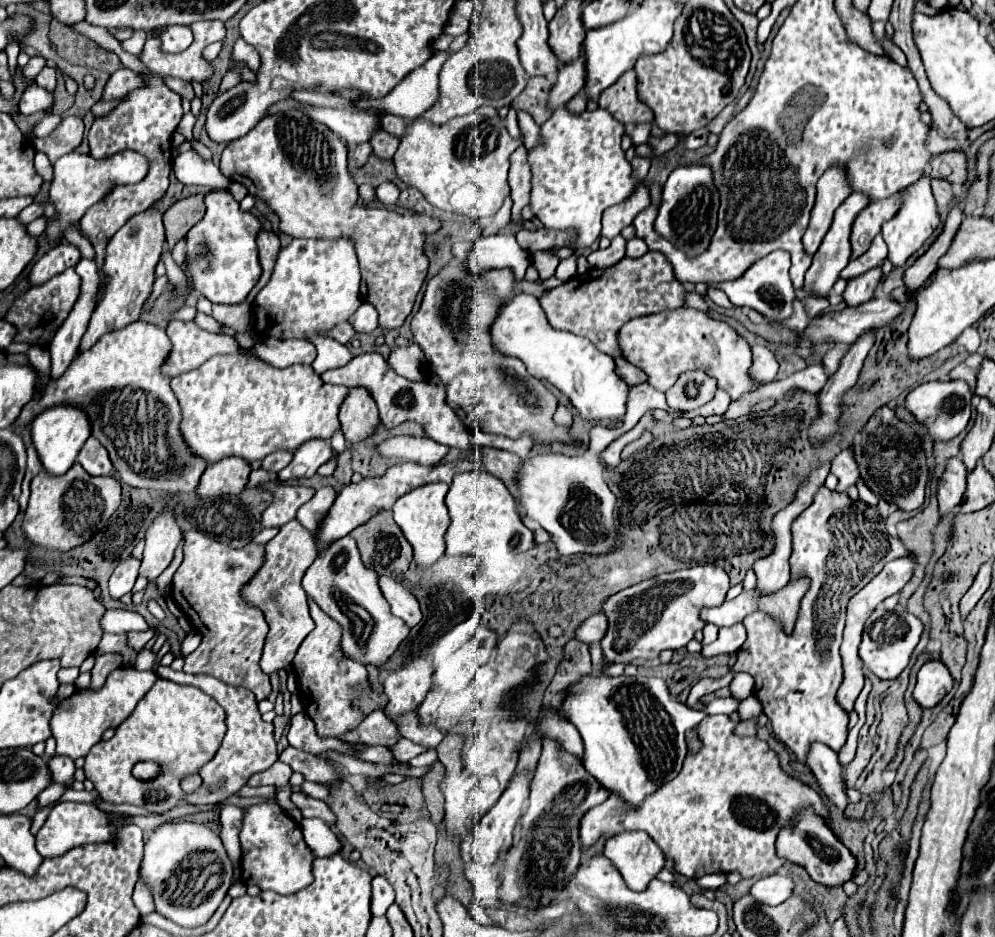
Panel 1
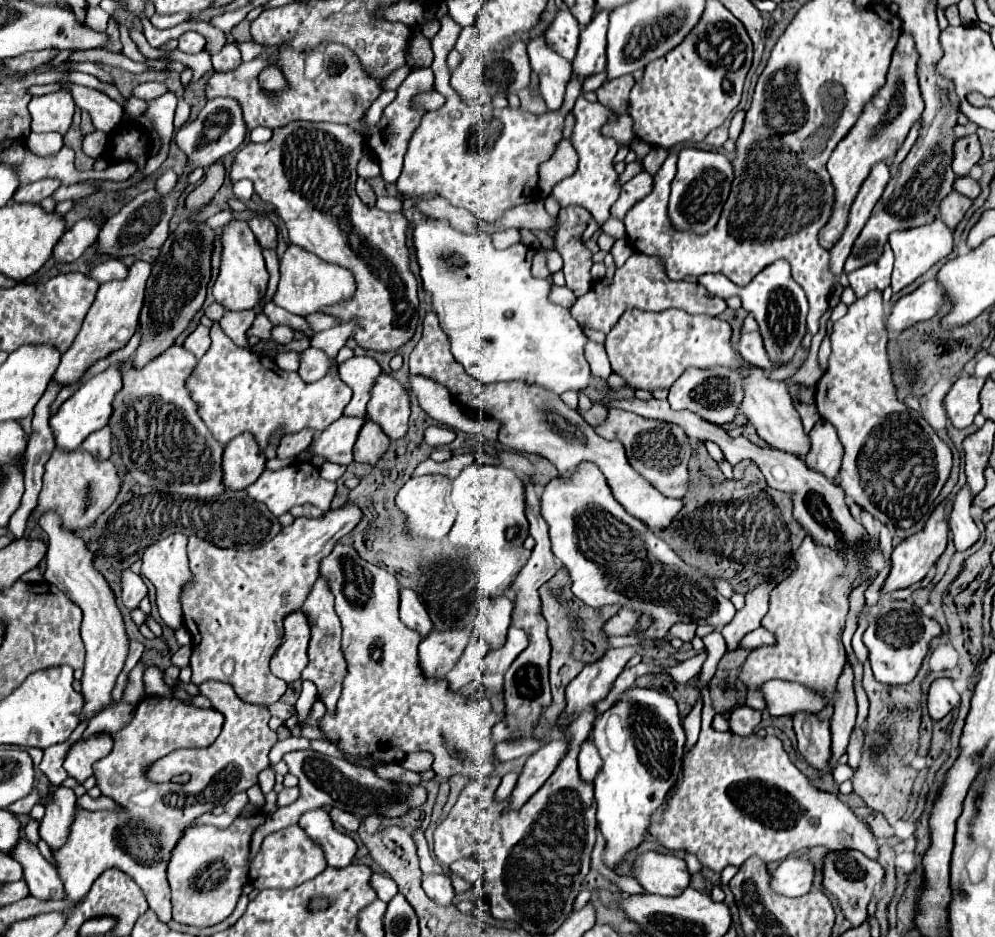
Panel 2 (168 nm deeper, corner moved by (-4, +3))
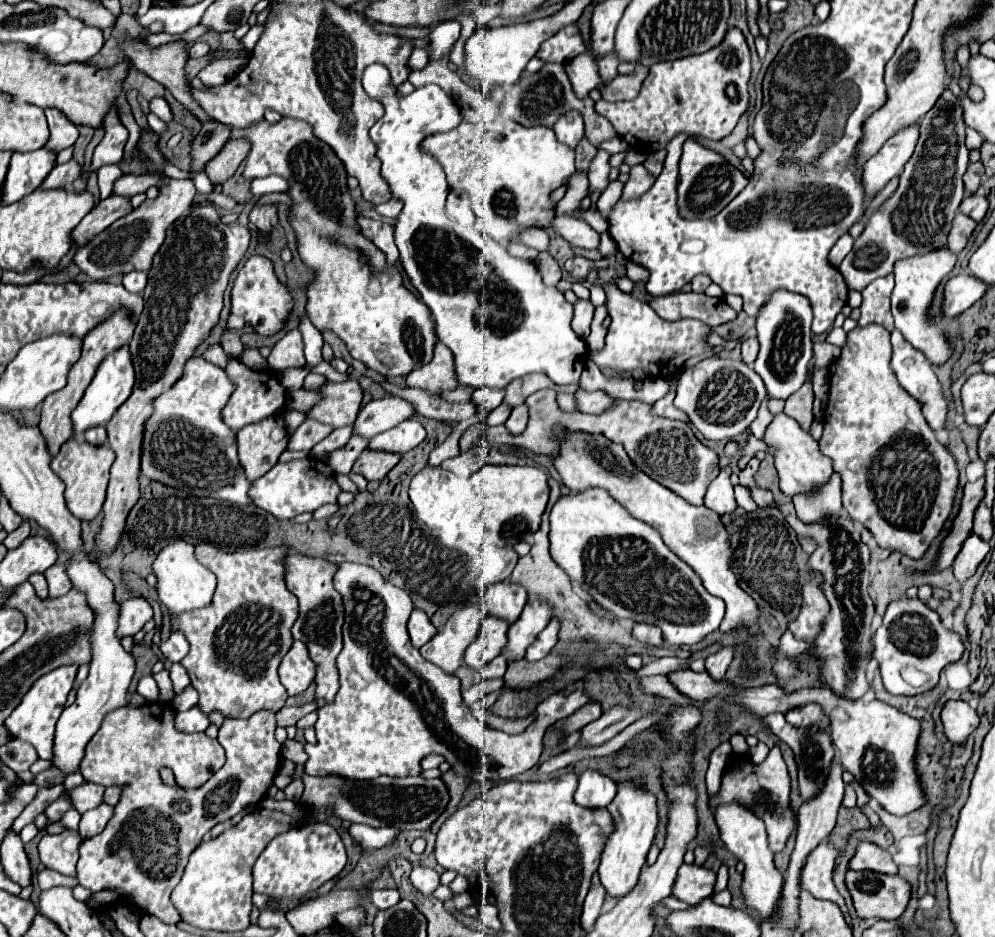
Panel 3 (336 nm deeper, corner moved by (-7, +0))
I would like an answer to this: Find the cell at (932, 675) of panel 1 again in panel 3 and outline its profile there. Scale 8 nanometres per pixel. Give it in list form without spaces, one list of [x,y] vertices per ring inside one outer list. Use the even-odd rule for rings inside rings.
[[[947,700],[941,710],[945,736],[953,744],[963,744],[965,738],[979,726],[977,712],[963,700]]]

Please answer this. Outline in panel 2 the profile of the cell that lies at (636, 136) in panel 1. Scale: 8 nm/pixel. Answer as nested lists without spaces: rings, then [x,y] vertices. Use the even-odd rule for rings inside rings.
[[[616,115],[614,121],[610,121],[602,127],[602,135],[612,137],[618,143],[628,143],[628,145],[636,139],[634,131],[632,131],[632,119],[628,115]]]

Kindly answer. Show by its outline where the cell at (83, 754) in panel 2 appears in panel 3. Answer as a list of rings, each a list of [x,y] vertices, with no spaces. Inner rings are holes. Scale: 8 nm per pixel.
[[[83,782],[75,788],[71,788],[71,800],[73,800],[73,806],[79,814],[99,806],[103,802],[103,792],[105,788],[99,786],[99,784],[93,784],[93,782]]]

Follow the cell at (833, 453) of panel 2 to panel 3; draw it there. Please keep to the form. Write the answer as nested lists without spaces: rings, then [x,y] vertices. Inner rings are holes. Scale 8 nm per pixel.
[[[837,472],[829,478],[829,484],[817,492],[817,496],[797,494],[793,496],[797,516],[803,522],[815,522],[827,514],[839,514],[841,510],[841,478]]]

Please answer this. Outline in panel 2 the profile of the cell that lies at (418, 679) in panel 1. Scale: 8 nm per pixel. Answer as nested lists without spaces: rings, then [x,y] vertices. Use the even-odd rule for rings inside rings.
[[[452,627],[446,631],[430,631],[418,645],[422,671],[430,677],[444,677],[460,659],[462,651],[470,641],[470,629]]]

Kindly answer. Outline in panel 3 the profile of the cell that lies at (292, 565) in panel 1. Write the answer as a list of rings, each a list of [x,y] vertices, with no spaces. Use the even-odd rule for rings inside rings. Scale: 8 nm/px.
[[[293,640],[293,646],[283,656],[279,666],[279,676],[289,696],[301,694],[313,682],[315,678],[313,660],[309,658],[309,652],[305,644],[301,644],[301,640]]]

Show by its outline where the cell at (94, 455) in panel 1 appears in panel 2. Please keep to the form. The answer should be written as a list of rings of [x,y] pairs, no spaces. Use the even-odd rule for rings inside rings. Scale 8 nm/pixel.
[[[104,427],[100,431],[94,431],[92,435],[88,435],[82,443],[82,449],[88,453],[94,453],[100,459],[108,459],[112,455],[112,435],[110,429]]]

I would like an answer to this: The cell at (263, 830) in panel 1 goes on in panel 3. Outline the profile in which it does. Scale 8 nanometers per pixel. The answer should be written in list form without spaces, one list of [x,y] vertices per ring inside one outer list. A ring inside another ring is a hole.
[[[323,822],[303,824],[275,836],[267,848],[261,852],[253,866],[253,890],[267,896],[287,896],[299,898],[315,892],[327,880],[337,876],[345,868],[345,846],[339,832]]]

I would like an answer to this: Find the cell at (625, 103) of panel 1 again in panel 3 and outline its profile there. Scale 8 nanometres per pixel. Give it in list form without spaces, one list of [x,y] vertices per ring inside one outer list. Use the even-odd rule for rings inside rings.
[[[637,68],[635,74],[629,74],[629,76],[619,74],[611,84],[607,84],[607,86],[601,90],[601,96],[603,96],[607,102],[633,100],[633,98],[637,98],[645,76],[647,76],[647,68]]]

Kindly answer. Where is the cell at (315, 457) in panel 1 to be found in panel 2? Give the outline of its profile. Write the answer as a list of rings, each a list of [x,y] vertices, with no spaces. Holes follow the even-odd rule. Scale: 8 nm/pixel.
[[[366,415],[340,417],[328,429],[324,429],[320,435],[316,435],[316,439],[312,441],[314,455],[322,455],[332,463],[350,465],[352,463],[352,447],[356,443],[356,437],[364,423],[366,423]]]

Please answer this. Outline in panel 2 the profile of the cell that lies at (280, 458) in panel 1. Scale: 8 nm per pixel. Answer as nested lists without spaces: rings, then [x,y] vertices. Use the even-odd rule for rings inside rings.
[[[302,429],[298,433],[284,435],[280,441],[280,447],[278,447],[278,459],[296,457],[300,451],[304,451],[312,443],[314,435],[316,435],[316,431],[312,431],[312,429]]]

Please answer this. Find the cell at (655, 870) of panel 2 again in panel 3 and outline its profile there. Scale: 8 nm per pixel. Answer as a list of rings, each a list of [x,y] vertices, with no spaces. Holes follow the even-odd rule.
[[[683,864],[673,884],[673,896],[687,904],[697,904],[699,900],[709,898],[713,894],[715,878],[715,872],[705,870],[703,866]]]

